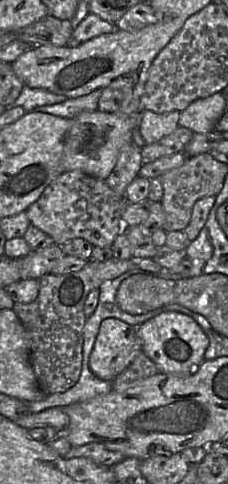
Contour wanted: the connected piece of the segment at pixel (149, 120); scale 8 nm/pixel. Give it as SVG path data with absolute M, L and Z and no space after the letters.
M143 111L139 117L139 131L148 144L153 144L170 135L179 126L179 111L158 114L152 111Z

